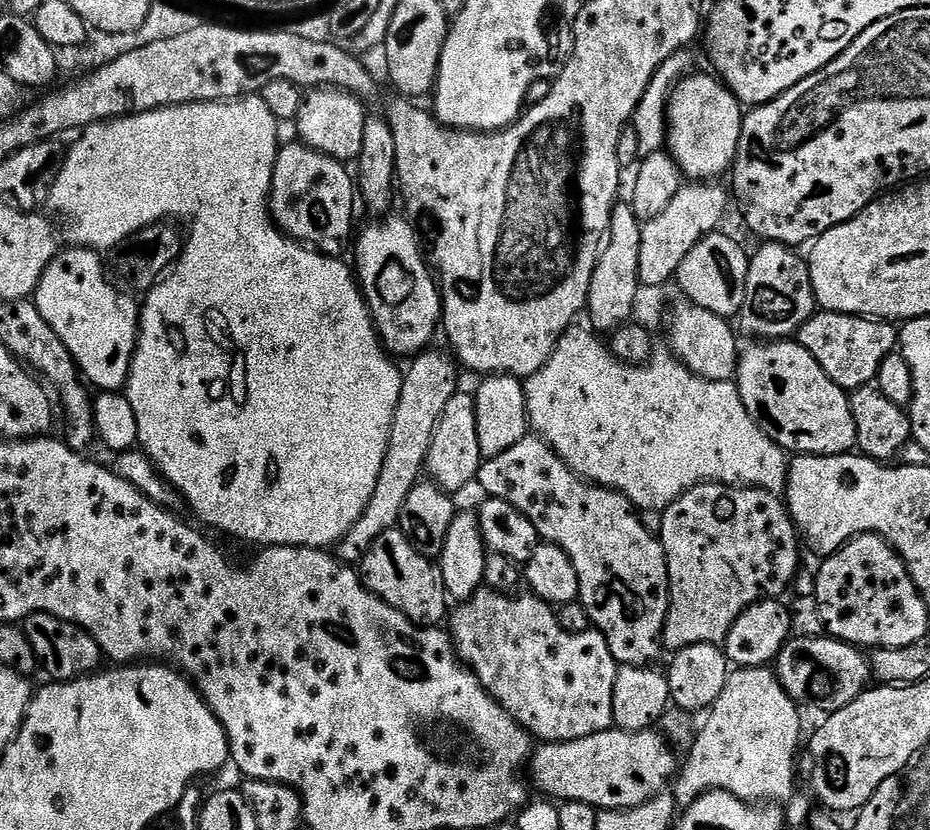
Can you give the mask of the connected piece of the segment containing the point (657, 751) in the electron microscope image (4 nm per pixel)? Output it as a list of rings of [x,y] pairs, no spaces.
[[[615,726],[607,732],[590,734],[586,738],[540,742],[533,747],[532,755],[526,765],[527,775],[537,793],[551,798],[556,802],[573,800],[586,802],[597,810],[627,810],[647,804],[655,800],[661,792],[673,783],[678,772],[678,761],[673,745],[659,731],[624,732]]]

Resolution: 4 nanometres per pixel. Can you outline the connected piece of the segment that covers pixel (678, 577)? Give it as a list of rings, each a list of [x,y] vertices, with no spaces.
[[[700,484],[683,492],[663,513],[658,539],[668,563],[670,601],[662,641],[665,649],[679,650],[695,644],[723,645],[734,622],[751,604],[783,597],[783,592],[793,587],[801,571],[802,540],[785,501],[775,492],[751,486]]]

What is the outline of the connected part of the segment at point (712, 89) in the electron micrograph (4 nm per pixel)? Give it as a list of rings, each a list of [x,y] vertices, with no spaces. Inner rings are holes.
[[[698,72],[691,73],[686,76],[679,84],[673,89],[672,94],[669,96],[668,101],[668,134],[666,137],[666,148],[672,160],[679,166],[681,175],[686,177],[692,182],[708,182],[717,179],[718,175],[724,175],[731,169],[735,163],[737,154],[738,142],[741,140],[741,126],[743,124],[744,108],[740,100],[727,88],[727,85],[716,79],[713,75],[698,74]]]

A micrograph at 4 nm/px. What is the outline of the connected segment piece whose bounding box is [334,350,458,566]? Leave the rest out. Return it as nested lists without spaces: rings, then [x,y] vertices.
[[[432,351],[419,353],[409,363],[413,364],[406,368],[402,394],[398,398],[398,410],[394,410],[386,458],[382,462],[382,470],[378,473],[378,486],[374,486],[374,494],[370,494],[370,502],[366,502],[366,510],[360,515],[358,522],[354,522],[354,526],[350,526],[347,534],[335,545],[335,555],[349,566],[359,565],[366,550],[374,546],[374,541],[381,534],[386,534],[386,530],[399,525],[402,506],[406,506],[406,494],[410,494],[410,490],[414,490],[414,486],[421,483],[422,473],[428,463],[430,442],[434,442],[442,410],[446,410],[446,402],[450,402],[450,398],[458,390],[457,365],[453,357]]]

